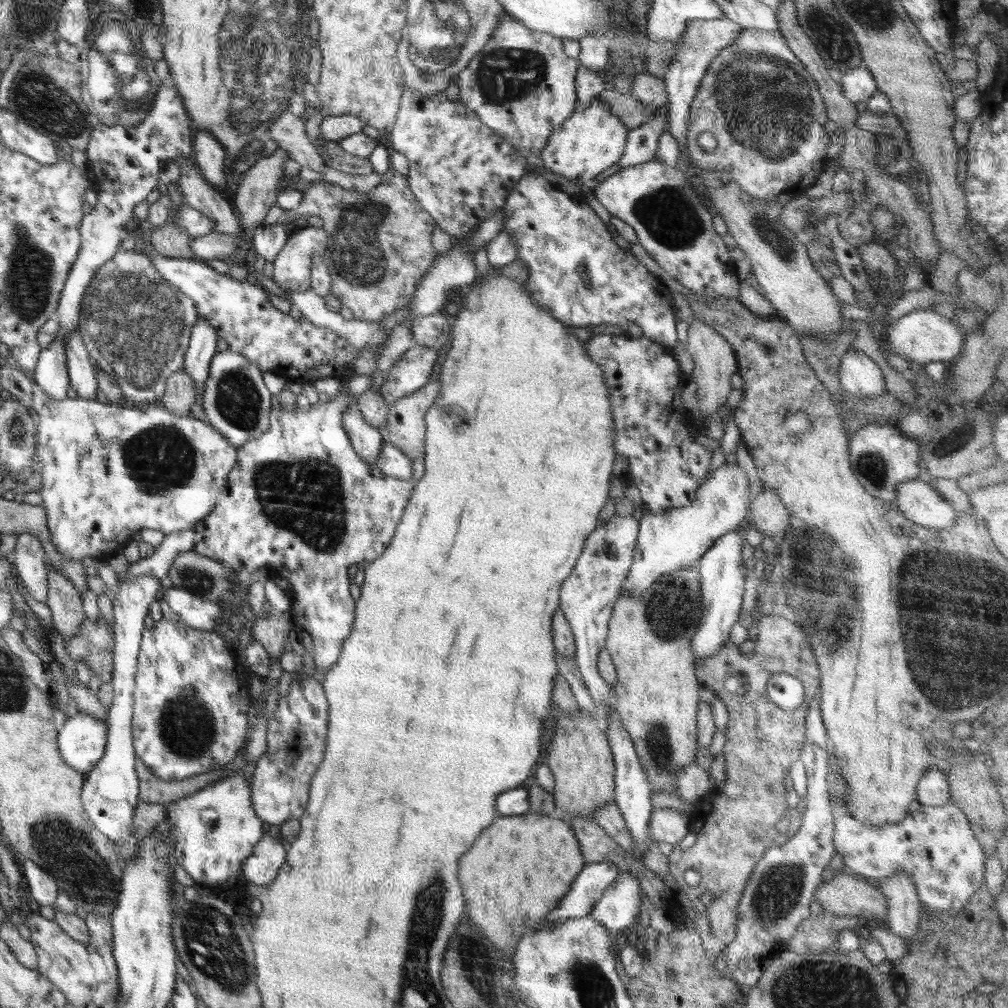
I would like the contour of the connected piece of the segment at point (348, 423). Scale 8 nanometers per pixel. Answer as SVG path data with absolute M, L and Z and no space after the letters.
M356 406L344 410L342 424L356 454L366 464L374 466L384 443L380 431L364 420Z

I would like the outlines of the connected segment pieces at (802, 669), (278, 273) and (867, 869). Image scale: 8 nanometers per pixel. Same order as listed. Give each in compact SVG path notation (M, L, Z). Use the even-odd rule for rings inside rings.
M763 614L758 615L756 619L756 624L759 627L759 635L758 639L755 642L754 650L752 653L747 654L740 654L738 652L738 648L734 646L734 644L730 644L728 642L728 646L722 646L720 648L720 652L718 654L714 654L714 656L710 656L710 658L704 658L704 660L696 660L695 661L695 676L699 684L704 684L708 688L712 689L714 692L714 696L720 697L722 703L728 707L728 723L725 729L726 735L726 746L724 746L724 750L721 754L726 759L725 765L725 773L726 773L726 782L724 782L724 786L722 789L717 791L716 796L714 796L714 800L708 800L708 802L704 802L702 806L699 808L704 816L703 826L700 826L700 831L696 831L697 837L695 840L694 845L692 848L688 848L687 850L681 850L676 848L672 854L668 856L669 858L669 868L670 875L675 878L675 881L678 883L678 888L683 890L686 894L689 894L689 899L691 902L694 903L693 911L694 914L702 913L703 918L707 918L709 921L709 926L712 929L712 932L715 934L716 938L720 939L726 945L729 942L732 942L736 936L736 924L738 920L738 912L737 906L738 902L740 902L740 898L742 898L742 892L744 892L744 886L746 886L746 882L748 882L748 878L750 878L750 874L752 874L754 870L754 866L758 865L758 862L763 858L763 855L766 853L766 850L769 850L771 846L780 846L786 844L793 836L794 833L797 832L801 823L801 815L796 813L795 810L790 809L787 805L786 800L786 776L789 775L788 770L794 762L801 760L801 750L803 749L803 745L805 742L805 719L807 716L808 710L808 703L812 701L812 697L816 695L816 691L819 690L820 687L820 671L818 670L818 663L816 660L816 649L812 650L810 647L810 643L808 643L808 639L806 639L806 633L800 629L800 625L796 624L794 621L790 621L790 619L786 619L784 617L780 617L780 615L776 614ZM776 673L788 673L794 675L796 678L801 680L804 688L804 702L800 704L800 706L796 707L793 711L786 711L782 710L777 704L774 704L768 693L766 692L767 689L767 682L769 678ZM690 868L698 871L701 874L701 881L699 883L699 889L696 891L693 886L687 886L686 883L683 881L683 874L686 870L690 870ZM711 891L714 896L711 904L704 906L699 900L699 892Z
M301 223L287 238L285 246L272 262L273 281L282 289L304 292L311 286L313 256L322 256L327 246L323 228Z
M914 799L902 820L886 826L867 826L849 814L836 815L833 841L834 849L844 859L843 870L864 877L877 888L882 879L892 878L898 871L910 873L910 877L915 880L916 894L922 903L921 908L930 911L960 913L962 909L966 909L970 897L974 896L982 883L985 883L984 868L987 855L974 836L965 814L952 800L942 806L928 806Z

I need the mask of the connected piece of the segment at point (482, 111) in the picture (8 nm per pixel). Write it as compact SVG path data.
M506 14L494 29L488 43L458 74L460 100L476 113L483 125L491 128L515 148L542 149L565 119L577 110L575 78L578 66L578 59L564 53L560 39L545 32L527 29L519 19Z

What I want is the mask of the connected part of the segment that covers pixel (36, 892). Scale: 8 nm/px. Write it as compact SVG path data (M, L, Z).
M27 859L23 861L23 876L26 877L32 898L39 905L52 906L60 891L57 880Z

